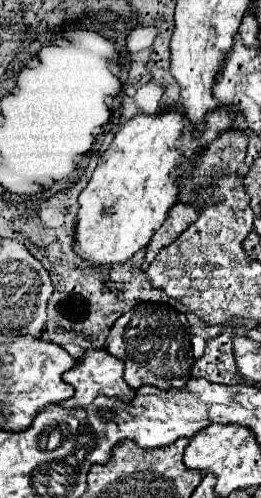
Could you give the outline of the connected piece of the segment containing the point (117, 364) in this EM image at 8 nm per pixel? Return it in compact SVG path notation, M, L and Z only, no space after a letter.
M92 348L92 350L86 350L82 354L82 358L78 360L78 364L64 372L62 378L74 386L76 394L68 400L62 402L62 406L68 406L68 408L74 408L74 406L88 406L96 396L104 394L104 396L110 396L110 398L118 398L122 402L130 402L134 398L134 390L124 382L122 378L122 370L124 370L124 362L114 358L112 354L108 354L104 348Z

